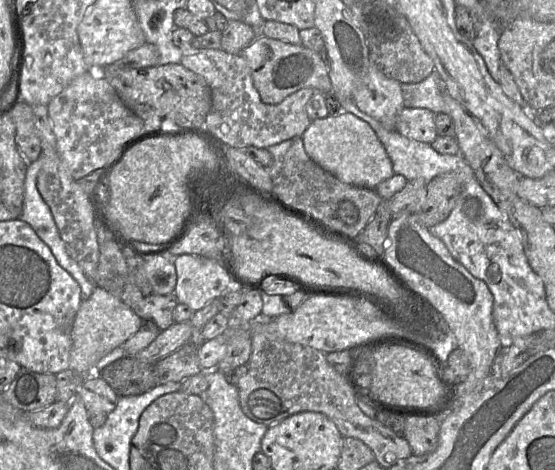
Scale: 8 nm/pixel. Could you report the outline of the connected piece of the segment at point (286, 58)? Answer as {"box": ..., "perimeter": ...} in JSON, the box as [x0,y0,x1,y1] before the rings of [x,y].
{"box":[240,36,332,104],"perimeter":[[[257,36],[252,43],[240,52],[240,55],[246,59],[251,69],[254,87],[261,100],[266,104],[278,104],[287,96],[302,88],[313,88],[315,91],[322,93],[328,93],[332,90],[328,68],[322,55],[304,47],[302,44],[293,45],[266,36]]]}

